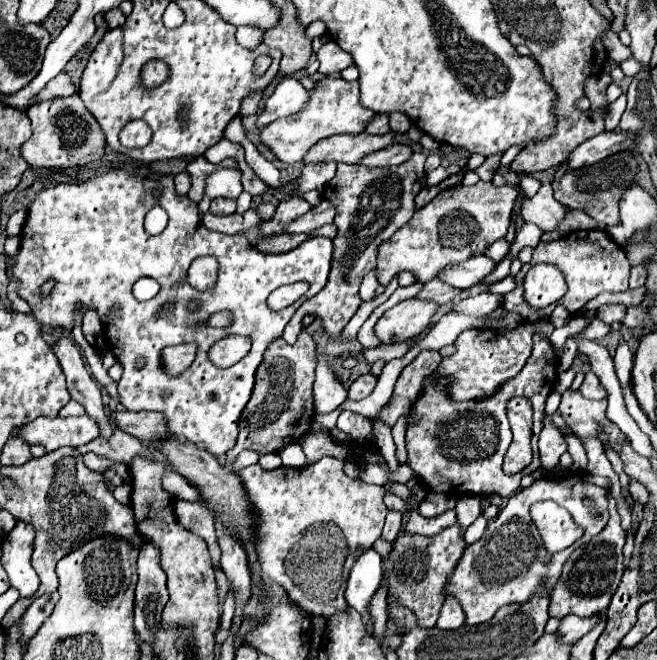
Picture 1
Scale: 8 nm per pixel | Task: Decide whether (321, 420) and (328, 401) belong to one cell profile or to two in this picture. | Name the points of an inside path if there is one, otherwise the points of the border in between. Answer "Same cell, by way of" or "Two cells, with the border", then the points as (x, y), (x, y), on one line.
Two cells, with the border (315, 415), (326, 415), (332, 413), (332, 411), (334, 411), (338, 407), (341, 407)

